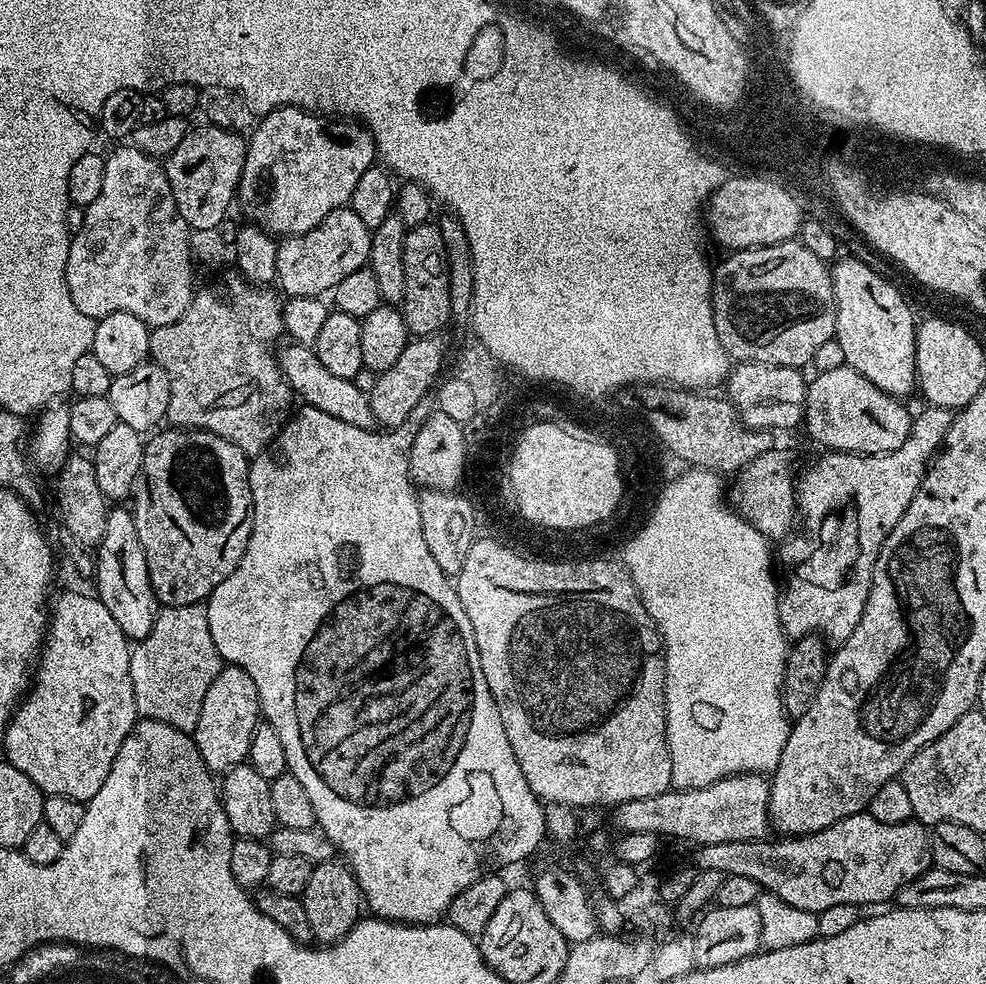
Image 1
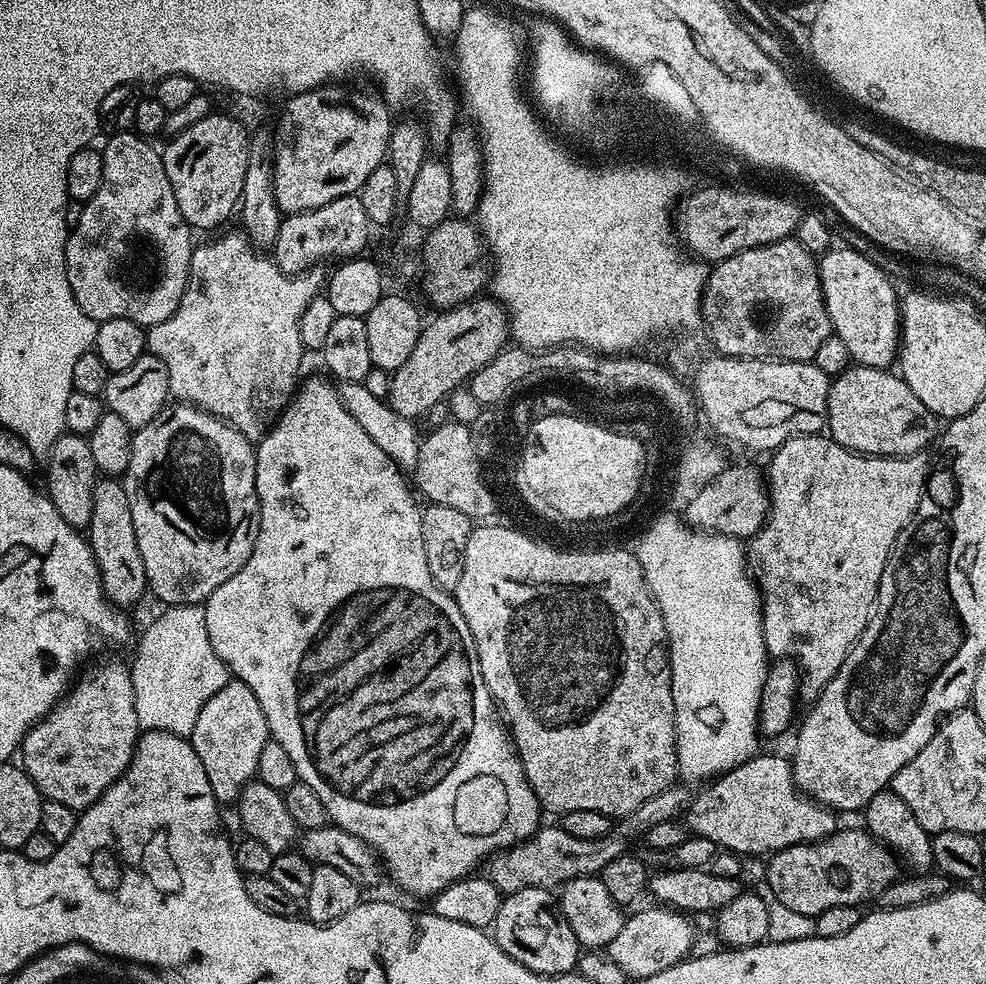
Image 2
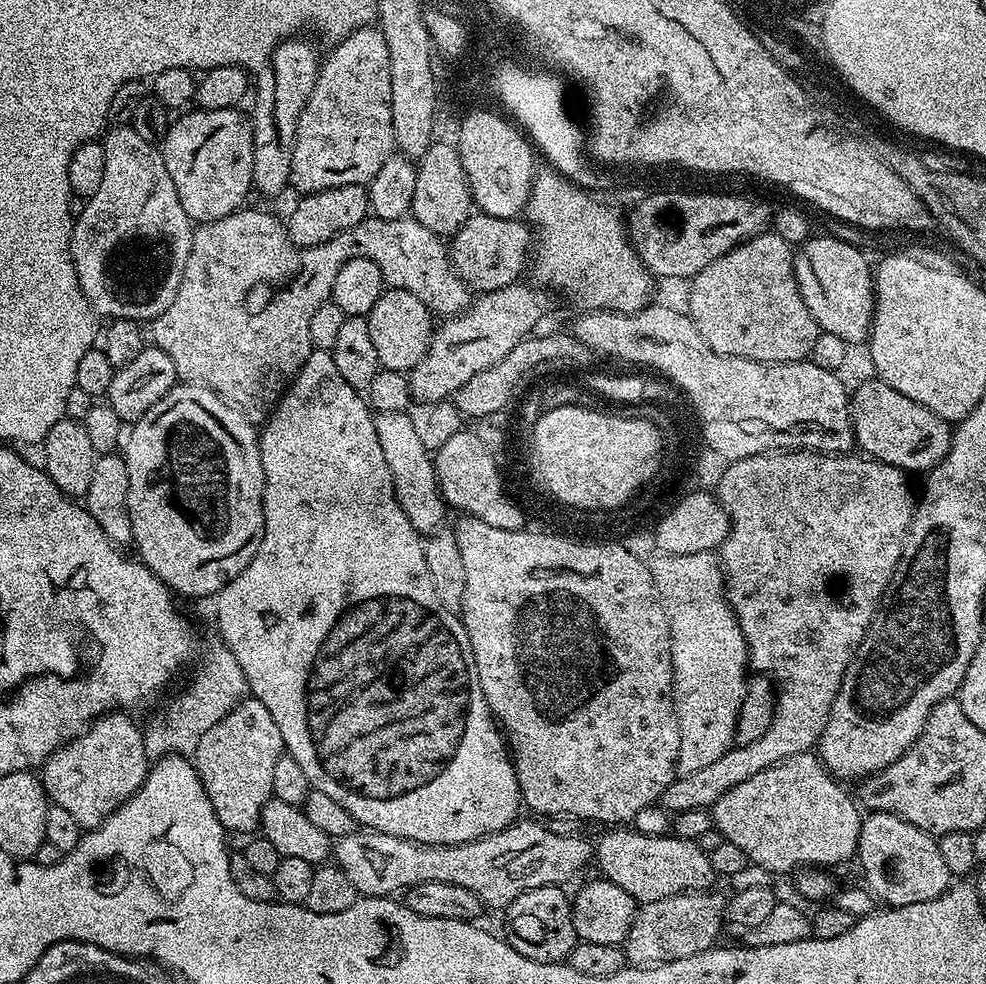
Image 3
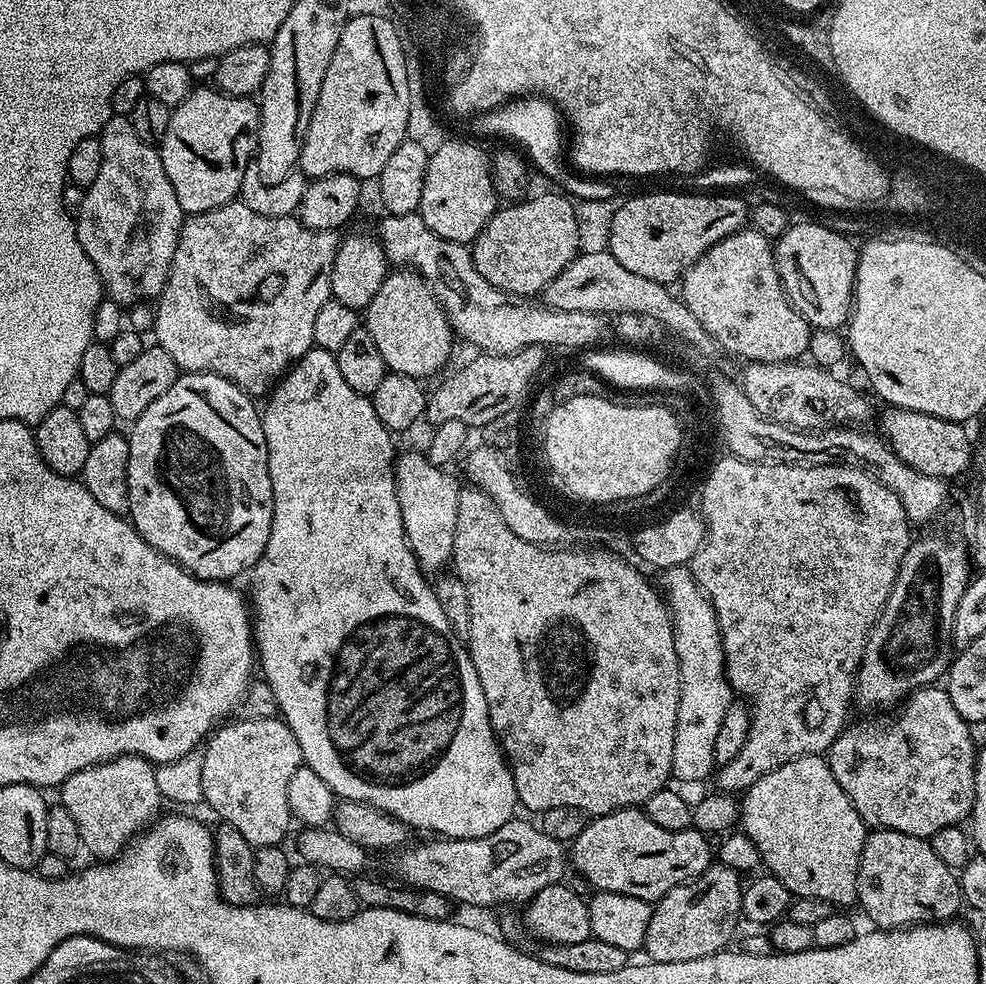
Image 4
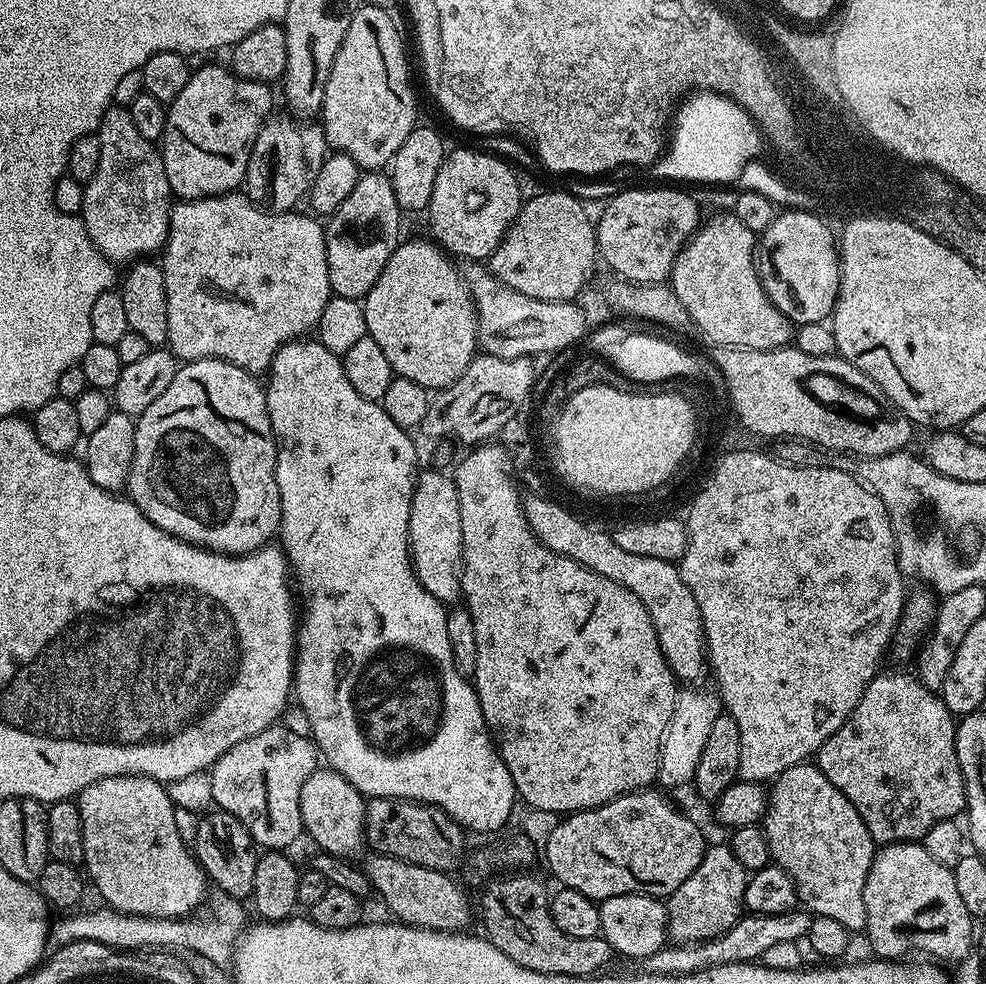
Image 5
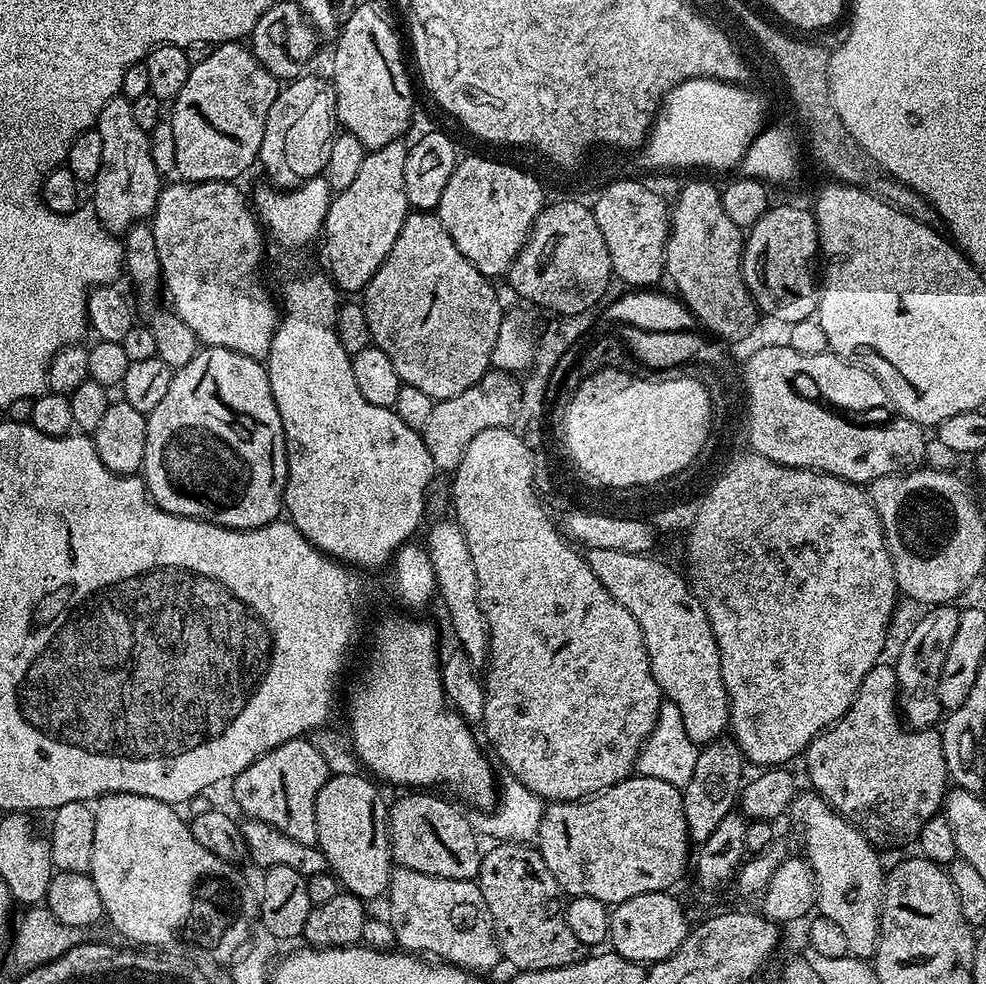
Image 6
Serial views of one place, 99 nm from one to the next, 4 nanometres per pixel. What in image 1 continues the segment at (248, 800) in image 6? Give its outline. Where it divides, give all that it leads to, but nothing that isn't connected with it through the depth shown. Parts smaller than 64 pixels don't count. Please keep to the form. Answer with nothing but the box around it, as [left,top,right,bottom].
[194,667,261,774]

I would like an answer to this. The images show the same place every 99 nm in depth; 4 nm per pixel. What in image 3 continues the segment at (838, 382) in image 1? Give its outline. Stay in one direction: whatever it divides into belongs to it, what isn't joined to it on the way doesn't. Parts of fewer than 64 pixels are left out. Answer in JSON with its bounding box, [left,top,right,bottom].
[850,379,953,474]

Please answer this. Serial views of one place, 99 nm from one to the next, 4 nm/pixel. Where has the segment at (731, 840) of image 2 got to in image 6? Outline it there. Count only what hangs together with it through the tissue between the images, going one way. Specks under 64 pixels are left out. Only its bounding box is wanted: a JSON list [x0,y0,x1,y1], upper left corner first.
[790,791,886,957]

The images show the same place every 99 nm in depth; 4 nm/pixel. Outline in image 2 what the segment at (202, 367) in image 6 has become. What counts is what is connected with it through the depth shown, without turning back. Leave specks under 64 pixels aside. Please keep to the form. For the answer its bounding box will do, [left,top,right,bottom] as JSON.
[122,402,260,606]

